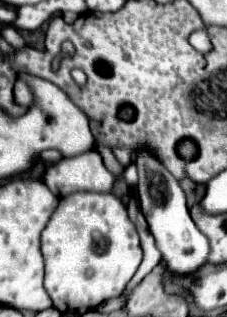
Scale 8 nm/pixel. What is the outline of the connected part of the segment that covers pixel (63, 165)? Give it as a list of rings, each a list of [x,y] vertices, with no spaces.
[[[83,152],[73,158],[61,158],[45,172],[47,188],[63,198],[79,190],[111,192],[113,174],[103,166],[99,152]]]

